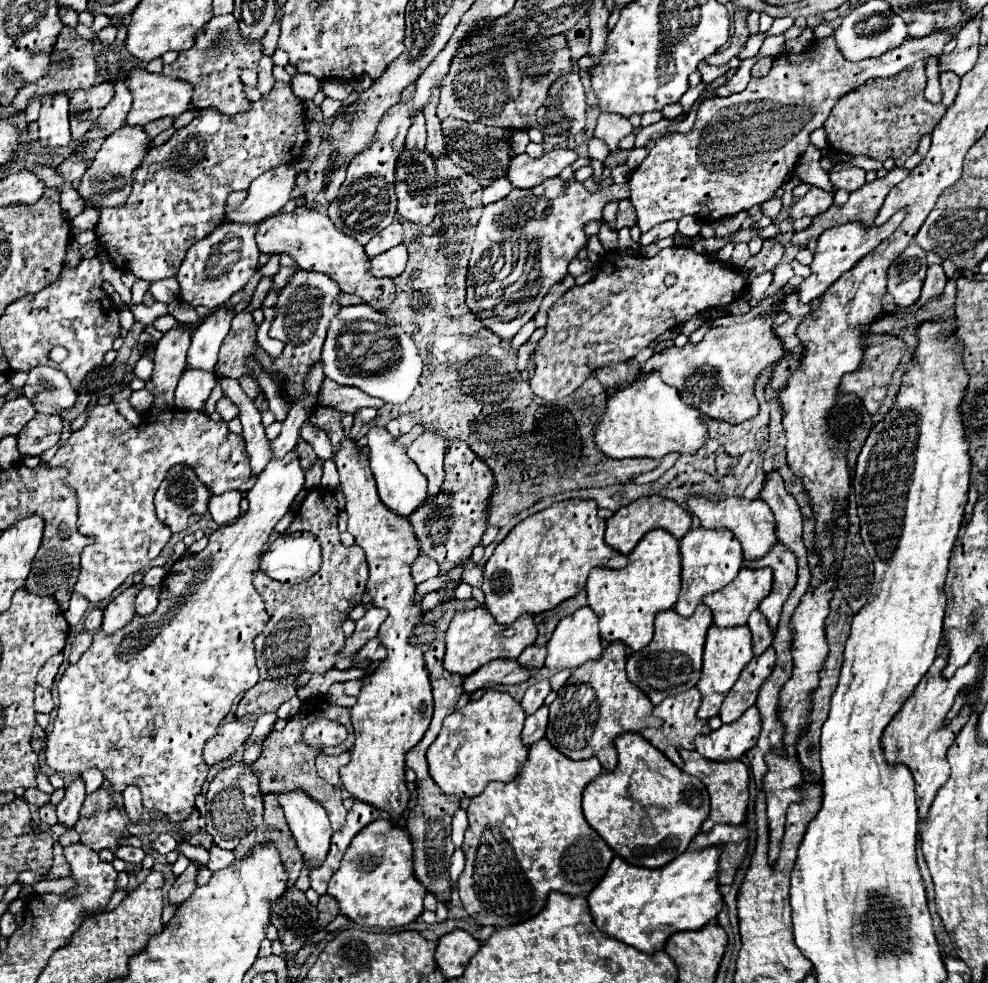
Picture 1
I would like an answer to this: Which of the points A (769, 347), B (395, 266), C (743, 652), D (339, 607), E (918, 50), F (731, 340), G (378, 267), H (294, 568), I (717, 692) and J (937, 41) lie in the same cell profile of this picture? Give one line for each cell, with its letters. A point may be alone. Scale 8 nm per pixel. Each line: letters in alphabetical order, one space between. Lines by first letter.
A F
B G
C I
D
E J
H

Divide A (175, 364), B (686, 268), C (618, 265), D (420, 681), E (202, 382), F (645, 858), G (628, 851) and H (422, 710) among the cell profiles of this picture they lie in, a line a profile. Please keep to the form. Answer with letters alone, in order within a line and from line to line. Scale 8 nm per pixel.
A
B C
D H
E
F G

